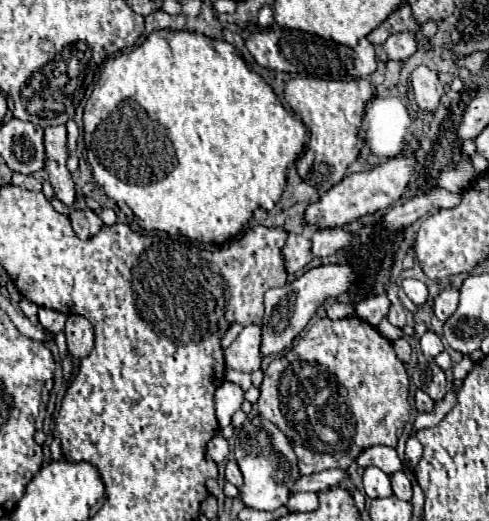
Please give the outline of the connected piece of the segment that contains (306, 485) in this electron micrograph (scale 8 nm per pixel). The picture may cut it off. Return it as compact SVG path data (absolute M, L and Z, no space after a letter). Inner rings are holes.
M323 470L323 472L309 474L309 476L301 476L293 484L291 494L297 494L297 492L323 492L323 490L339 484L345 476L347 476L347 472L343 472L343 470Z

